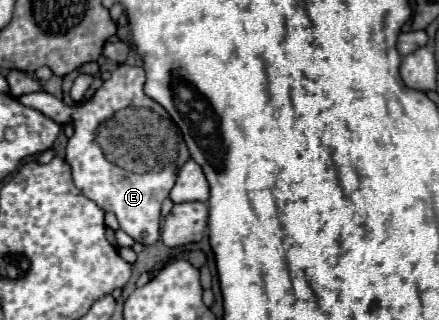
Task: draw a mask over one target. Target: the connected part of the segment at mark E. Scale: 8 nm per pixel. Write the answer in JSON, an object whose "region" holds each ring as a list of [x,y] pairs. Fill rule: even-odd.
{"region":[[[118,65],[112,77],[104,81],[102,87],[98,87],[86,103],[66,105],[62,99],[44,91],[22,95],[18,101],[26,107],[38,109],[56,123],[70,123],[74,127],[74,137],[66,145],[66,161],[72,167],[74,185],[98,207],[114,213],[120,229],[134,237],[134,241],[142,245],[152,245],[160,237],[160,205],[168,197],[178,177],[176,159],[180,157],[180,151],[186,149],[178,125],[170,119],[166,109],[162,109],[154,99],[150,99],[142,89],[144,69],[132,65]],[[98,123],[100,131],[96,131]],[[94,135],[100,147],[94,143]],[[120,167],[124,167],[126,171]]]}

